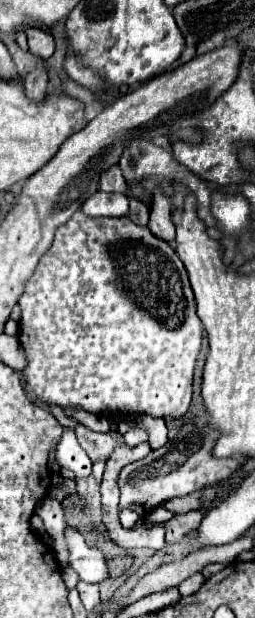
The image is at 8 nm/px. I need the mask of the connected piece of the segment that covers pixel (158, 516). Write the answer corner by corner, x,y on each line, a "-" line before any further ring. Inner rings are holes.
159,505
157,509
153,509
151,513
145,515
145,521
151,521
151,523
157,523
157,521
169,521
173,515
175,515
173,511
169,511
169,509
165,509
163,505

